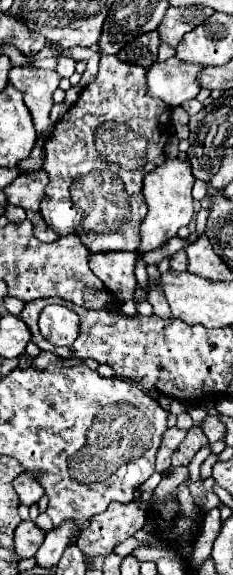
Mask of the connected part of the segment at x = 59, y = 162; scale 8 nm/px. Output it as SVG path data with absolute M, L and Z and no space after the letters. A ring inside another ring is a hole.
M101 54L99 62L99 72L93 84L89 84L79 100L67 110L67 114L55 124L55 130L51 138L45 144L45 160L43 160L43 170L49 174L49 186L45 188L45 196L41 200L41 214L49 228L57 236L67 236L67 234L77 234L79 240L87 246L89 252L119 252L119 250L137 250L139 248L139 224L147 214L147 204L143 198L143 178L151 170L155 170L159 164L165 162L165 142L167 142L167 130L171 136L171 108L145 94L145 68L125 64L117 60L117 56ZM97 168L117 168L117 176L125 180L125 192L129 192L129 220L117 228L117 232L109 232L109 236L97 236L97 232L81 232L81 212L77 212L77 204L69 200L69 184L81 182L81 176L85 172L97 172Z

